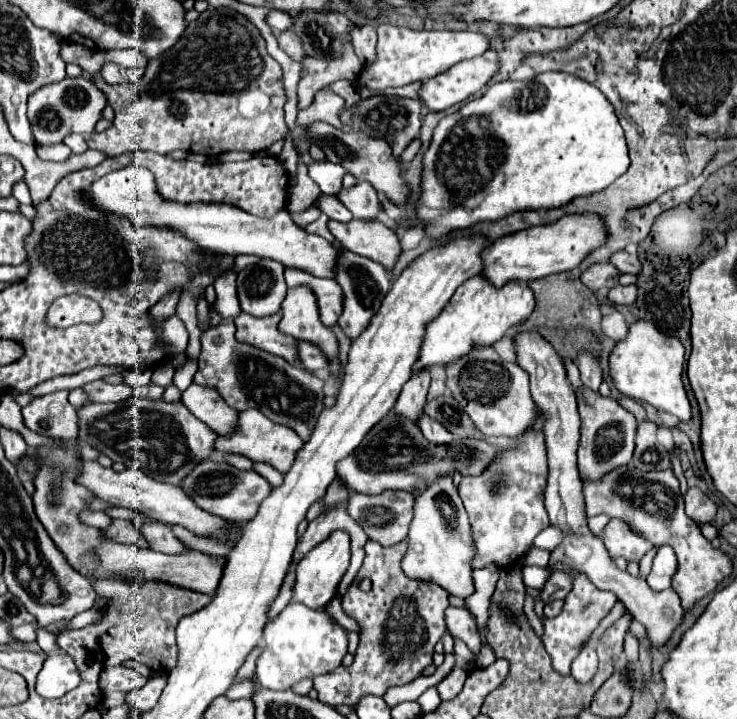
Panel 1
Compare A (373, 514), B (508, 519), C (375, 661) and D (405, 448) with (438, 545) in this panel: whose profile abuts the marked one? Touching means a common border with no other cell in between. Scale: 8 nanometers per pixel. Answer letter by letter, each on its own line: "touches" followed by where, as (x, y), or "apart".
A: touches (411, 514)
B: touches (469, 524)
C: touches (420, 578)
D: touches (431, 479)

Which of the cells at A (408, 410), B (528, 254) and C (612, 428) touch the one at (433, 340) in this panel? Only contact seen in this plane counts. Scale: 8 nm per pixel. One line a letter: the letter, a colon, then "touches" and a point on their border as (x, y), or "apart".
A: touches (420, 371)
B: touches (502, 286)
C: apart

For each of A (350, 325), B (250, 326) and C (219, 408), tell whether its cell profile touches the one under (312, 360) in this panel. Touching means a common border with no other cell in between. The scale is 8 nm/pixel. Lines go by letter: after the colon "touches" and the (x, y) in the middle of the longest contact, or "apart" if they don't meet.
A: apart
B: touches (295, 353)
C: apart

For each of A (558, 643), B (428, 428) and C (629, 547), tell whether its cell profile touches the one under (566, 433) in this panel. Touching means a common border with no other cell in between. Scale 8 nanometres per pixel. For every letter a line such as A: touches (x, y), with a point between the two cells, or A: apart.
A: touches (596, 586)
B: apart
C: touches (606, 548)

